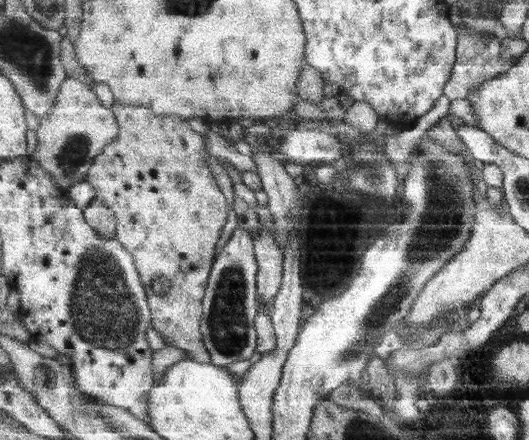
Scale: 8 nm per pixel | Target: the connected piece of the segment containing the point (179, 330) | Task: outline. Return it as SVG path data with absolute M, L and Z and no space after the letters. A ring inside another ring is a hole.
M115 103L112 107L113 113L119 123L119 138L113 143L106 145L101 155L95 158L94 164L91 166L88 172L87 181L95 189L96 198L103 201L105 207L109 207L113 210L113 213L118 219L116 227L116 237L135 258L135 265L138 267L140 276L146 294L150 303L150 310L152 311L152 327L155 328L164 338L167 345L175 346L179 349L186 351L186 357L189 359L212 363L210 351L207 350L205 342L203 341L202 332L202 319L204 316L203 300L206 296L206 289L217 254L217 243L221 239L221 233L223 233L223 227L227 223L227 211L229 211L229 203L227 203L227 197L222 193L222 189L219 187L218 181L212 172L212 169L208 166L206 159L204 158L204 152L209 152L206 149L206 139L203 138L201 133L193 131L187 121L183 120L179 116L159 116L159 113L155 113L154 109L148 108L147 105L123 105ZM157 277L166 277L170 281L170 290L167 293L163 291L155 291L151 281L155 281Z

